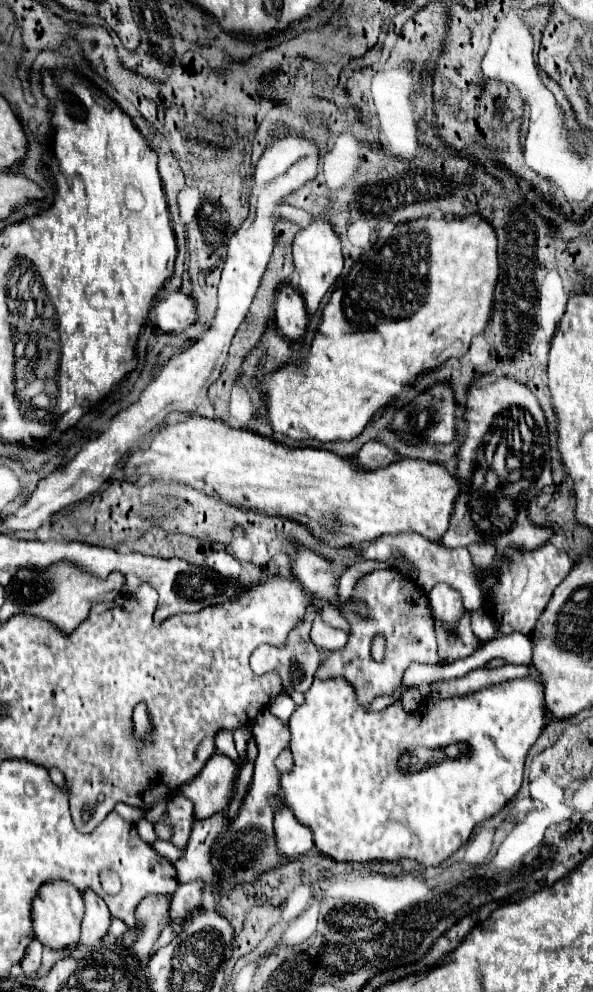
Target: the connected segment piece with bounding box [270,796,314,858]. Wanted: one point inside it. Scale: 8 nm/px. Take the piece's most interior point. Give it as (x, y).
(293, 838)

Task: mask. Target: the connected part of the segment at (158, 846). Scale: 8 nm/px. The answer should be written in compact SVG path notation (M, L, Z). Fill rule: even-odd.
M156 840L153 848L164 858L174 863L182 857L183 852L178 850L170 841Z

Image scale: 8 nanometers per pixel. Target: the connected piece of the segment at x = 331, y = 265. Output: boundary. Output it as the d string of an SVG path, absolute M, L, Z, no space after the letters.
M316 218L306 228L302 228L294 238L294 264L300 274L300 292L304 296L306 308L310 314L314 314L324 298L324 294L330 290L330 286L336 282L344 268L344 256L342 256L342 244L340 236L334 230L330 222L324 218Z

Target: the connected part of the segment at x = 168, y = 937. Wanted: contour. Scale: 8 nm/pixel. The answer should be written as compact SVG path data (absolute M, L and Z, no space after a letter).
M166 926L164 930L161 932L156 944L154 944L152 953L156 953L159 948L162 948L168 945L175 937L174 930L171 926Z

